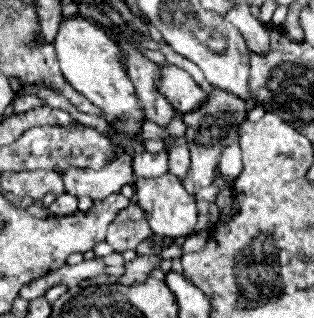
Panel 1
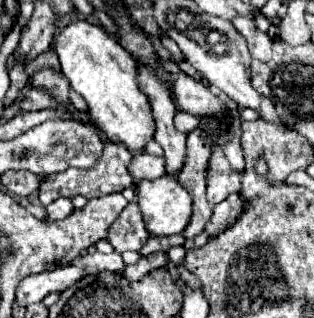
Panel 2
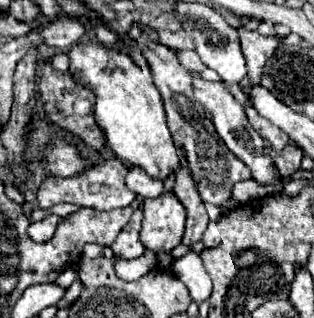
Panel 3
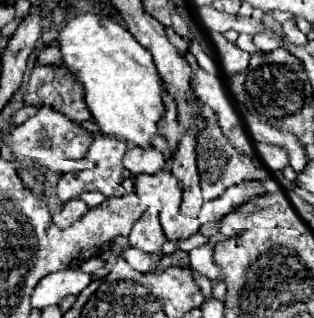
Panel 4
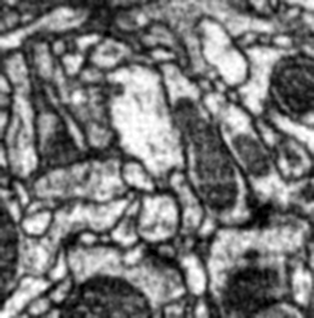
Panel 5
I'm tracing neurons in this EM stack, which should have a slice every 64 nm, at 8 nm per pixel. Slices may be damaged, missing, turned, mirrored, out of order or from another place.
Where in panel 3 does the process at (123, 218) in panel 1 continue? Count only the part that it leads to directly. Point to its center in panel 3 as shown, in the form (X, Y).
(128, 246)

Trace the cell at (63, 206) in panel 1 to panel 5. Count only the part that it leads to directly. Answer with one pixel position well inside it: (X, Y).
(37, 225)

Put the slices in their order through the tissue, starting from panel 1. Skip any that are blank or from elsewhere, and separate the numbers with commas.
1, 2, 4, 3, 5

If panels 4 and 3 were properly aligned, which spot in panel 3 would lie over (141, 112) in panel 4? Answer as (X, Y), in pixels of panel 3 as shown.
(144, 132)

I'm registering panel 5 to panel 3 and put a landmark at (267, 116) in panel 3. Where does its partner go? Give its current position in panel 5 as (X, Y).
(270, 125)

